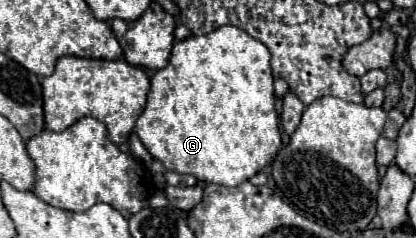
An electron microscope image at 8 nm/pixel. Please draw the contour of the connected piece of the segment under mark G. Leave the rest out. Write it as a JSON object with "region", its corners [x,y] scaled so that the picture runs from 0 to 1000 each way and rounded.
{"region":[[[558,105],[524,113],[500,147],[462,147],[442,172],[423,172],[409,265],[365,324],[356,441],[327,508],[327,567],[361,651],[389,676],[409,718],[452,727],[486,769],[538,786],[567,786],[596,761],[654,685],[678,618],[644,206],[591,130]]]}

